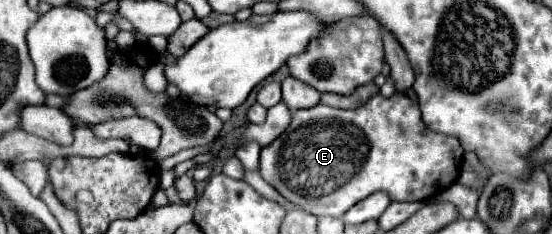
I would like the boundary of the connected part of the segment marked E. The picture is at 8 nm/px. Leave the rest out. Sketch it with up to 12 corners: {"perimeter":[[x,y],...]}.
{"perimeter":[[417,103],[293,111],[261,177],[315,217],[425,201],[463,149]]}

